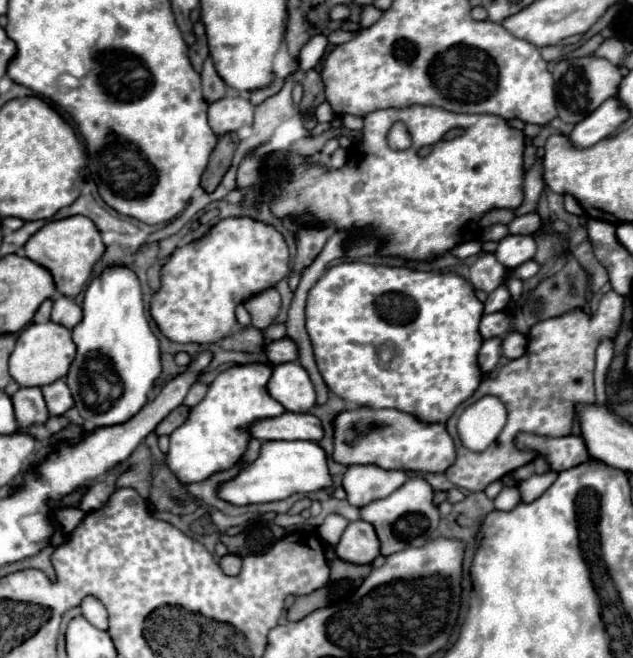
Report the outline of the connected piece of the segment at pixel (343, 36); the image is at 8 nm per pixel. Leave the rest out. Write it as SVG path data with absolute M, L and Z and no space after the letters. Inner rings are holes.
M342 29L334 30L327 35L329 44L333 46L340 45L341 43L345 43L349 41L349 39L353 38L355 35L354 32L346 32Z

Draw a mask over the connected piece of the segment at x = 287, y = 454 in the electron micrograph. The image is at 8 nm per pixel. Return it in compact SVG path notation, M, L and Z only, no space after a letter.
M267 441L261 447L261 455L235 479L227 481L219 489L219 497L233 505L269 503L287 499L293 493L311 493L331 487L331 473L327 467L327 451L315 441Z

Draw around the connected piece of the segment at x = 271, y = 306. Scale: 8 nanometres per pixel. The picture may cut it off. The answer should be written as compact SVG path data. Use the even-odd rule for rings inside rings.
M265 289L257 295L251 295L245 301L245 307L251 315L251 325L257 329L267 329L273 323L279 311L279 305L281 305L281 297L277 289Z

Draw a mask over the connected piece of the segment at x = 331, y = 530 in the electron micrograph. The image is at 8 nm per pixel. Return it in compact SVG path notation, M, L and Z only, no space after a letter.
M329 515L329 517L323 521L323 525L319 527L319 535L323 537L323 541L327 541L329 545L335 547L335 545L339 543L339 539L341 539L347 523L349 523L349 521L347 521L345 517L341 517L341 515Z

